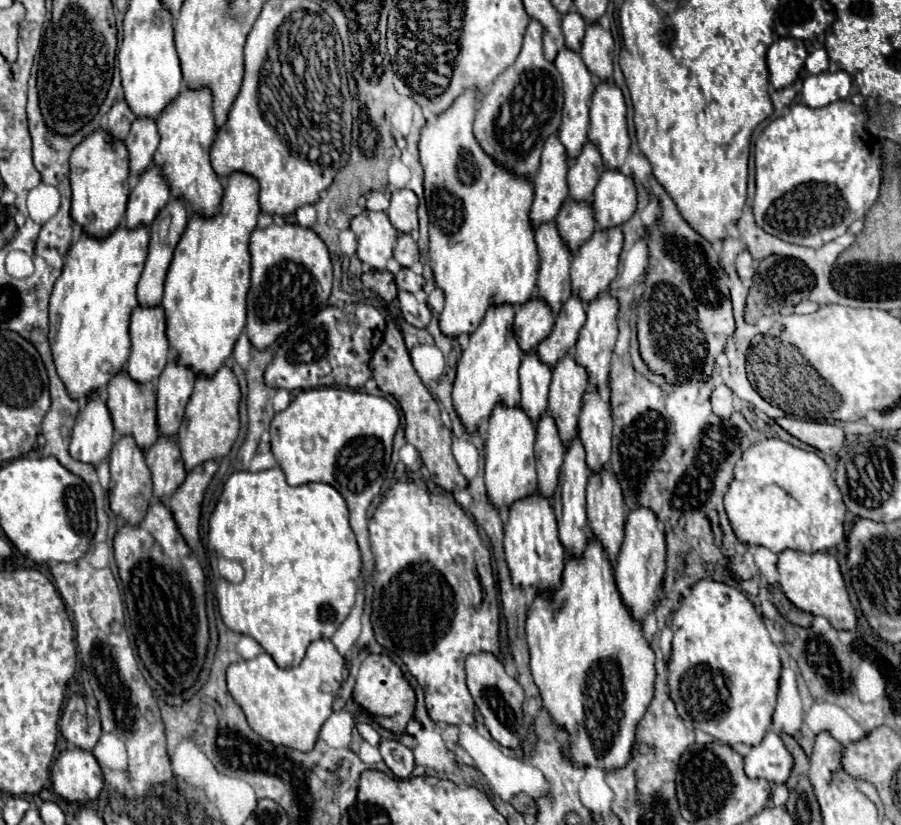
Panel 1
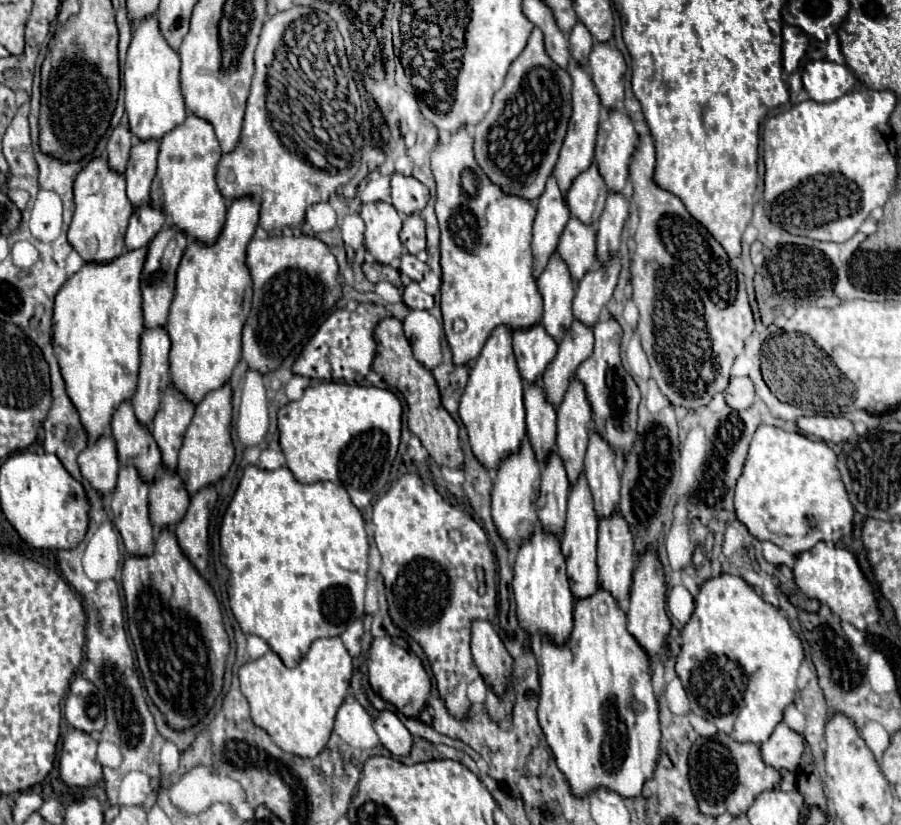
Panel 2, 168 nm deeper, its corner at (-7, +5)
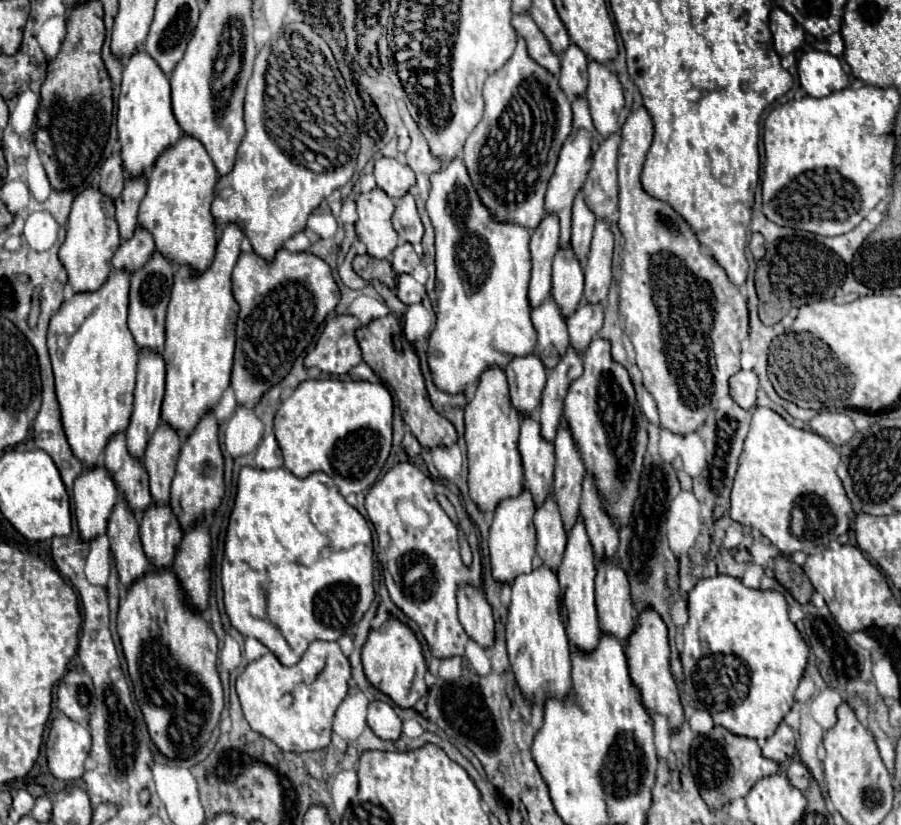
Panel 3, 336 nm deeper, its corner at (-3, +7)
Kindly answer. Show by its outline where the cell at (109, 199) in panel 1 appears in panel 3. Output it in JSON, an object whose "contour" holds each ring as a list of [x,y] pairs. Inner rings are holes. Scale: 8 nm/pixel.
{"contour":[[[85,188],[81,194],[77,194],[73,202],[69,224],[67,224],[67,238],[59,248],[59,260],[67,270],[71,290],[73,292],[99,290],[111,274],[111,256],[119,248],[119,244],[121,238],[119,238],[113,202],[107,196],[103,196],[99,190]]]}

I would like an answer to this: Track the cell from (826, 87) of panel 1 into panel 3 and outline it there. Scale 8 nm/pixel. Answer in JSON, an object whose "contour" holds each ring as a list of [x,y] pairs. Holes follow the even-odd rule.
{"contour":[[[805,52],[799,58],[799,82],[809,96],[823,98],[847,88],[849,76],[845,74],[839,58],[829,52]]]}

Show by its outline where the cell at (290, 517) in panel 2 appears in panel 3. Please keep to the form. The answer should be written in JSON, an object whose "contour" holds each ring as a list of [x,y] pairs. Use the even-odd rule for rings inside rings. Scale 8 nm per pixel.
{"contour":[[[251,466],[241,468],[239,474],[239,484],[237,484],[237,498],[235,506],[229,518],[229,530],[227,530],[227,540],[225,540],[225,556],[223,556],[223,592],[225,592],[225,610],[231,620],[231,624],[243,634],[243,636],[253,636],[259,642],[263,642],[283,666],[295,666],[307,646],[313,640],[339,640],[343,634],[347,634],[369,610],[375,590],[373,590],[373,536],[367,520],[351,506],[347,500],[339,494],[335,488],[333,480],[323,474],[323,472],[313,472],[307,478],[297,478],[293,472],[287,468],[277,468],[277,470],[257,470]]]}

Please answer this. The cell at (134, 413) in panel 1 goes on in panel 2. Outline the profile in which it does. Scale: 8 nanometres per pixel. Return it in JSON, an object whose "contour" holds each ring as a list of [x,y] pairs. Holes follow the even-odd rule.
{"contour":[[[123,400],[111,420],[111,432],[117,442],[119,462],[135,466],[143,480],[151,482],[161,468],[161,450],[145,424],[133,412],[133,404]]]}

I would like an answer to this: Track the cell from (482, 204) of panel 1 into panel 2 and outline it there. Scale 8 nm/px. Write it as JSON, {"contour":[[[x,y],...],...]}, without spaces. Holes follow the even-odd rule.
{"contour":[[[459,126],[447,140],[439,140],[431,150],[431,170],[437,182],[437,202],[435,212],[441,228],[441,312],[443,330],[453,352],[455,364],[469,364],[479,356],[485,340],[495,326],[507,324],[515,328],[527,328],[541,322],[543,298],[539,294],[533,276],[533,252],[531,252],[531,224],[535,218],[535,204],[525,198],[515,198],[515,194],[503,194],[495,186],[483,168],[475,162],[473,136],[467,126]]]}

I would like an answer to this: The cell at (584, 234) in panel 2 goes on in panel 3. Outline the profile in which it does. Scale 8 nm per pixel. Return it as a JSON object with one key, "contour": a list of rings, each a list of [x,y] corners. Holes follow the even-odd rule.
{"contour":[[[571,248],[555,254],[551,296],[563,318],[571,316],[571,312],[579,308],[579,300],[583,300],[583,270]]]}

